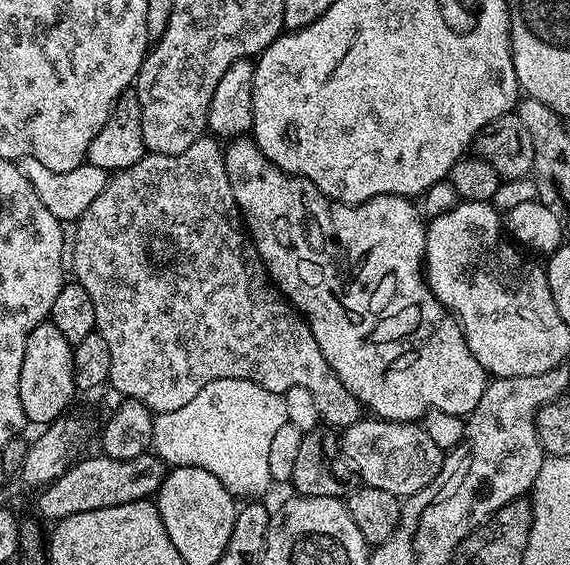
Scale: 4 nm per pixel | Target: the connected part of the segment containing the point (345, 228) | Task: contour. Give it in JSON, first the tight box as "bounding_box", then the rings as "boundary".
{"bounding_box":[222,134,488,422],"boundary":[[[246,134],[231,139],[225,145],[222,157],[228,174],[228,182],[232,186],[232,194],[236,198],[236,206],[242,214],[243,225],[250,239],[254,241],[258,257],[262,259],[262,265],[266,267],[266,272],[278,287],[279,292],[294,305],[309,324],[328,366],[332,366],[340,382],[344,382],[344,386],[362,403],[363,409],[379,420],[401,420],[403,422],[421,421],[431,410],[463,418],[469,416],[476,402],[480,402],[480,394],[484,394],[488,374],[484,366],[476,362],[472,350],[468,350],[468,342],[464,338],[457,318],[446,311],[446,307],[434,297],[432,290],[426,284],[424,261],[427,221],[419,205],[405,196],[377,196],[363,204],[339,204],[329,200],[312,182],[301,178],[291,178],[285,172],[280,171],[259,150],[256,141]]]}

